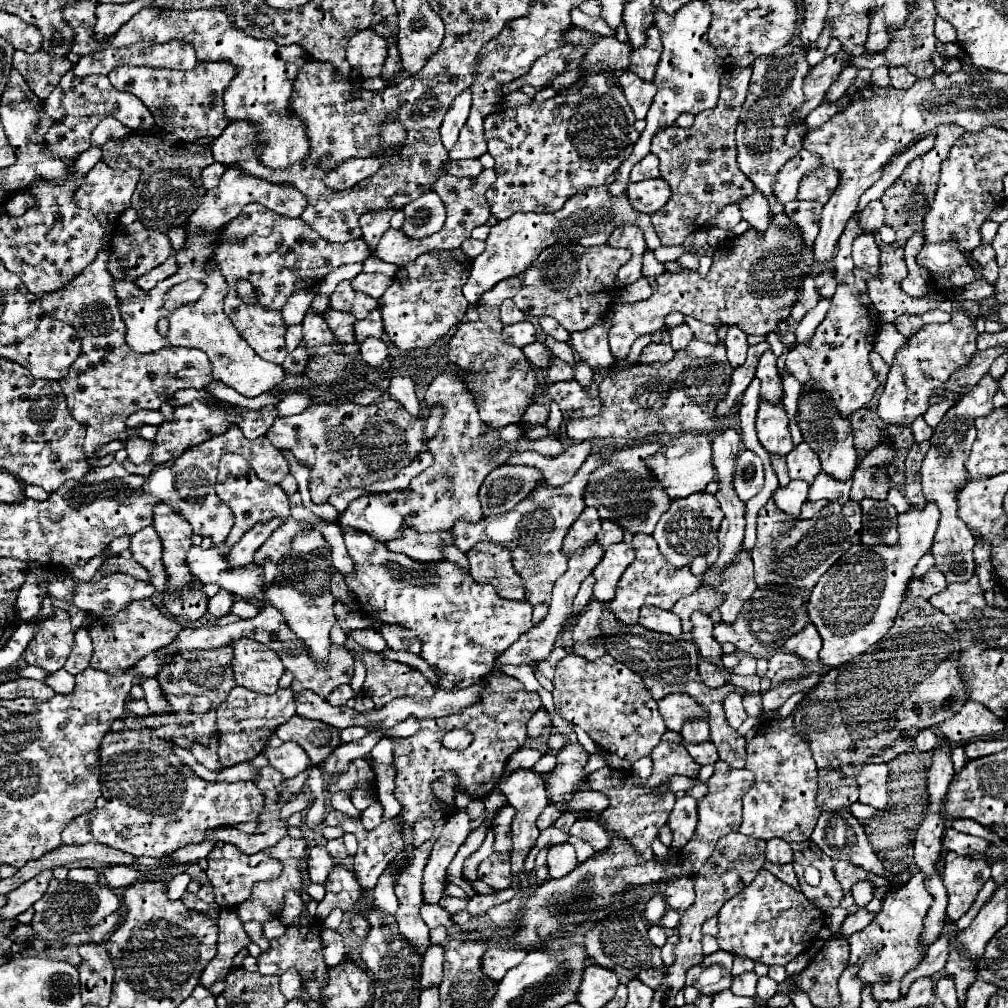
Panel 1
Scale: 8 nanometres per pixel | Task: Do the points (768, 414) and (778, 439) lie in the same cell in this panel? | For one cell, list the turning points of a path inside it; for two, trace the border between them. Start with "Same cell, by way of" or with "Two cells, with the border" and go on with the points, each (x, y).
Same cell, by way of (777, 421)

